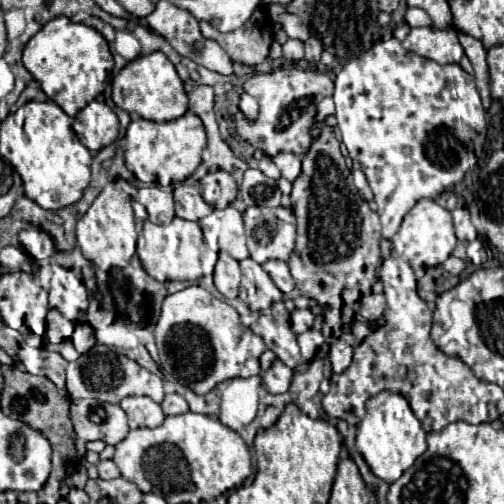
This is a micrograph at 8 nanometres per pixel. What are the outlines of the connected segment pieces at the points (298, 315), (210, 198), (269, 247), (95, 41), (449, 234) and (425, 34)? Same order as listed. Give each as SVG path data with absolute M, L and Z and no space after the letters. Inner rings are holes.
M295 309L291 313L291 329L295 333L303 333L307 329L311 329L313 325L313 313L309 309Z
M211 171L199 183L203 199L213 207L227 207L237 197L237 183L227 171Z
M249 207L243 213L247 247L251 259L265 263L267 259L289 261L295 249L295 215L291 209L259 209Z
M55 17L29 39L23 49L23 65L41 85L45 95L55 101L69 117L91 103L107 87L113 71L113 57L103 35L67 17Z
M419 199L419 201L413 205L413 209L405 215L399 233L391 239L391 243L393 243L393 249L395 249L405 261L409 261L409 265L411 265L413 269L417 269L417 267L421 267L421 265L425 265L425 267L435 267L435 265L443 263L443 261L451 255L451 251L453 251L453 247L455 247L455 243L457 243L451 213L449 213L445 207L437 205L433 199Z
M417 27L411 29L407 39L403 41L405 49L419 53L421 57L433 59L439 65L459 63L465 55L455 29L437 29L437 27Z

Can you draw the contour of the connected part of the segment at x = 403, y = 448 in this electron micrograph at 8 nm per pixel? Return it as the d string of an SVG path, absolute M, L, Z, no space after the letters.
M381 391L379 395L371 397L367 401L367 413L357 425L357 451L363 455L371 471L387 481L393 483L397 481L405 469L409 469L419 455L427 451L427 441L425 441L425 431L419 423L419 419L413 415L409 401L391 391Z

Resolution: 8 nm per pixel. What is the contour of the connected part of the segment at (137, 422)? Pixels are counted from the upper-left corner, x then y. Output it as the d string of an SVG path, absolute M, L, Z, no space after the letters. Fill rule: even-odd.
M125 397L121 401L121 409L129 417L129 427L159 427L165 421L161 405L149 397Z

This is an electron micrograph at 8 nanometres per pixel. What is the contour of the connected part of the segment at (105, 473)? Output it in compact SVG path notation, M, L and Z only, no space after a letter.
M99 461L97 469L99 469L99 477L101 477L101 479L121 477L121 473L119 473L119 469L117 469L117 465L115 465L113 461Z

